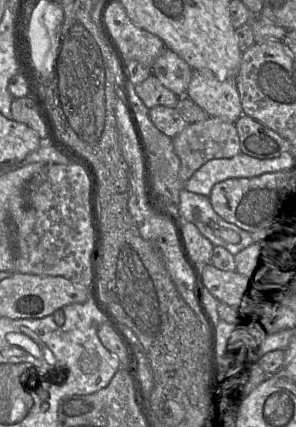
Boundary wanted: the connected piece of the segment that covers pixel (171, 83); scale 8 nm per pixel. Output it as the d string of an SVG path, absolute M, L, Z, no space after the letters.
M166 48L151 66L151 73L178 97L186 96L193 69L175 52Z

